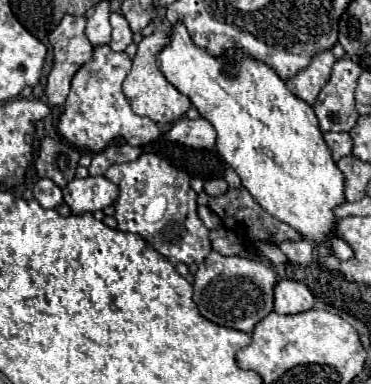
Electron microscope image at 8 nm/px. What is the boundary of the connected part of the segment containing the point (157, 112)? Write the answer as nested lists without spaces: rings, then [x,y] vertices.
[[[153,32],[151,36],[145,36],[137,46],[137,56],[133,60],[133,68],[131,68],[131,72],[127,74],[127,78],[123,82],[123,94],[129,100],[133,112],[139,114],[139,116],[147,116],[153,122],[163,124],[163,126],[183,118],[185,112],[191,106],[189,98],[183,96],[173,84],[169,84],[165,80],[165,76],[159,72],[157,64],[155,64],[155,56],[167,44],[167,40],[169,40],[167,32]]]

